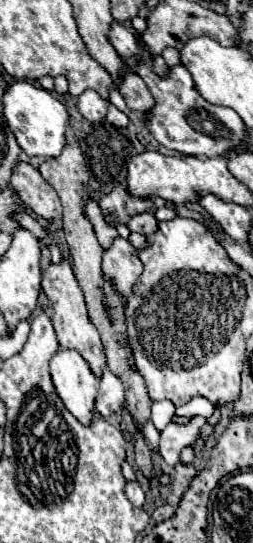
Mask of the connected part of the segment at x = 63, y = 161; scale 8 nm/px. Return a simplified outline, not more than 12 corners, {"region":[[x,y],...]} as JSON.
{"region":[[77,143],[39,167],[63,203],[73,271],[107,367],[137,423],[151,415],[119,293],[85,217],[89,167]]}

